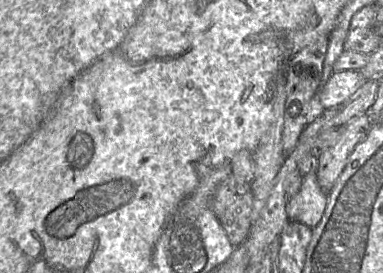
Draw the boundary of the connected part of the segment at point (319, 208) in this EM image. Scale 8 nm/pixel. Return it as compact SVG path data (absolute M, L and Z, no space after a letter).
M317 173L302 176L299 192L286 203L290 222L300 222L315 228L324 214L328 193L319 185Z

